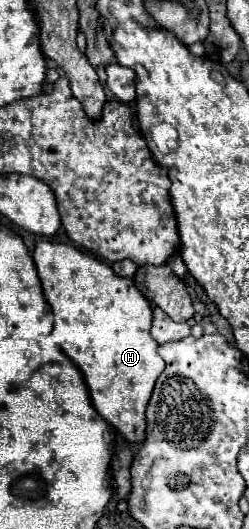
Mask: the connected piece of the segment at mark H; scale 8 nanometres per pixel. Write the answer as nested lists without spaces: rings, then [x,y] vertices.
[[[39,241],[33,261],[43,285],[43,295],[55,315],[53,341],[75,361],[89,387],[97,413],[135,443],[145,439],[145,407],[153,385],[165,367],[157,353],[159,343],[151,337],[153,309],[135,287],[133,279],[123,279],[97,257],[73,245]]]

